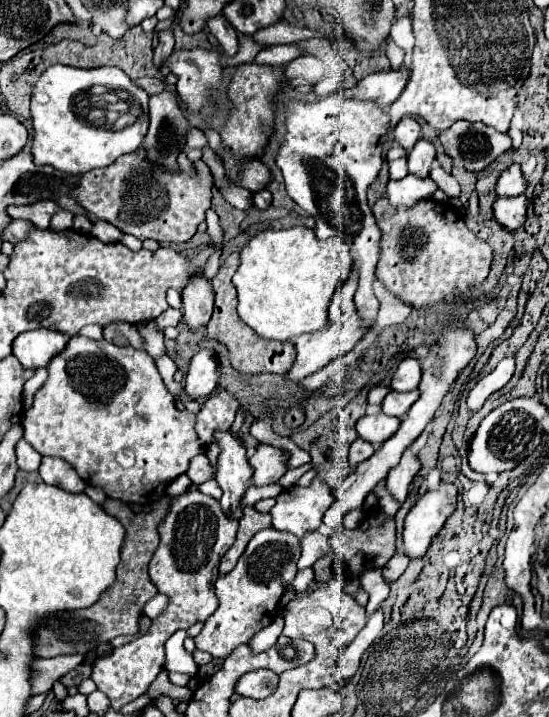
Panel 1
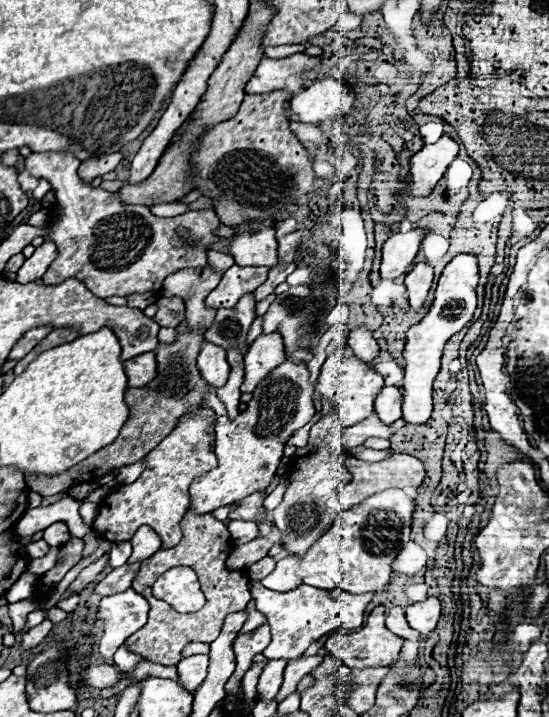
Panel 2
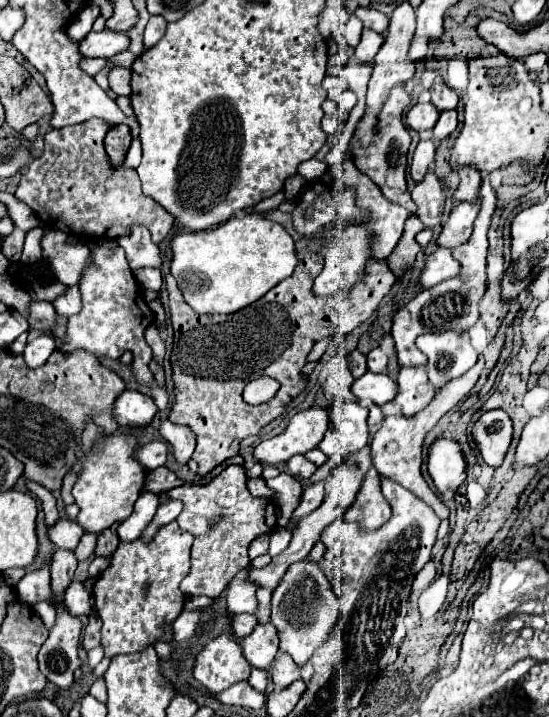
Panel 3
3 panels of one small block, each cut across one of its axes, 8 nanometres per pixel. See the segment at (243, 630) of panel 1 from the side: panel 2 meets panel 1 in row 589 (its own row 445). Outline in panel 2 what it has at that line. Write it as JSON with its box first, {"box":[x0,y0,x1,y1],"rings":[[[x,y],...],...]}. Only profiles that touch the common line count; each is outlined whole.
{"box":[190,360,314,514],"rings":[[[290,360],[274,368],[268,378],[258,384],[248,408],[234,420],[227,418],[227,411],[216,396],[215,388],[209,387],[205,399],[216,414],[214,451],[218,456],[218,468],[200,476],[190,488],[190,502],[198,514],[234,504],[254,492],[264,492],[272,484],[288,438],[314,416],[312,394],[314,384],[310,382],[306,364],[292,364]]]}

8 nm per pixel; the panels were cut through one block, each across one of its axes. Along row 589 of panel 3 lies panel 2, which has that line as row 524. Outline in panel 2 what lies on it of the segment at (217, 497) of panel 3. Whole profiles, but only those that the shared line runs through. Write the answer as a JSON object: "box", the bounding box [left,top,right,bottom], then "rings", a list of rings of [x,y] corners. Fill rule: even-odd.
{"box":[126,508,252,666],"rings":[[[190,508],[184,514],[180,526],[184,532],[184,538],[180,540],[180,544],[174,548],[160,548],[154,556],[144,560],[140,566],[140,572],[136,574],[136,578],[132,582],[132,588],[150,602],[150,614],[148,614],[146,626],[142,626],[142,630],[134,632],[126,640],[126,646],[132,652],[142,654],[146,660],[152,660],[152,662],[164,664],[164,666],[176,666],[182,660],[182,650],[188,644],[212,642],[214,638],[218,638],[218,634],[222,630],[222,622],[226,620],[226,614],[244,610],[252,598],[250,590],[248,590],[248,586],[250,586],[248,570],[228,570],[226,568],[226,560],[230,558],[230,554],[234,550],[232,534],[226,528],[226,524],[222,520],[216,520],[212,514],[196,514]],[[180,564],[192,566],[196,570],[202,592],[206,596],[206,606],[202,610],[198,610],[196,614],[178,614],[176,610],[168,610],[168,604],[164,604],[162,600],[156,600],[152,596],[152,584],[156,582],[156,578],[160,574],[164,574],[168,568],[174,568]]]}

